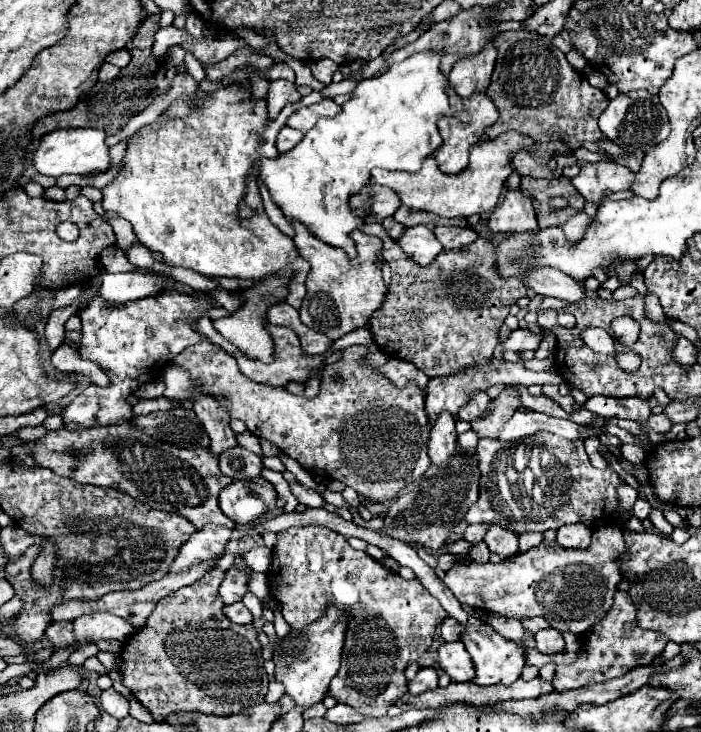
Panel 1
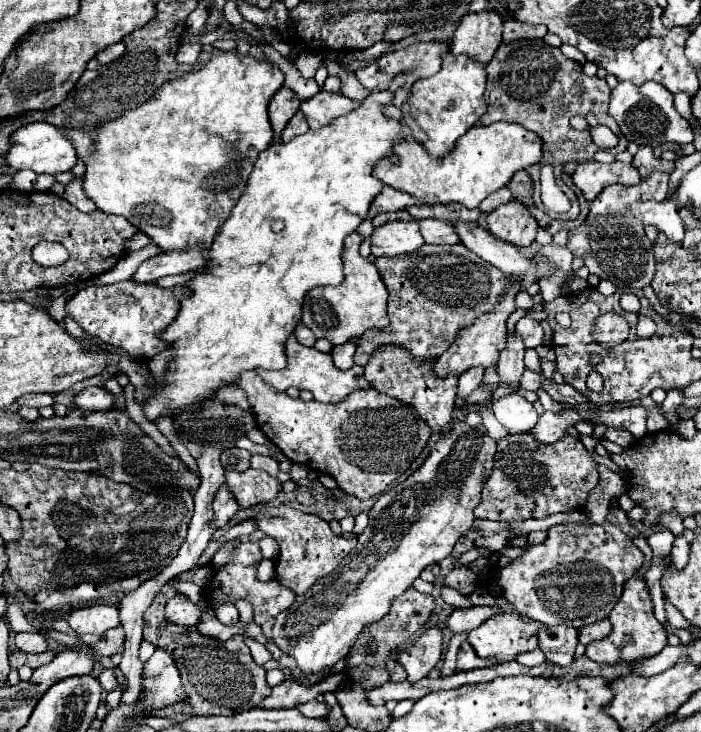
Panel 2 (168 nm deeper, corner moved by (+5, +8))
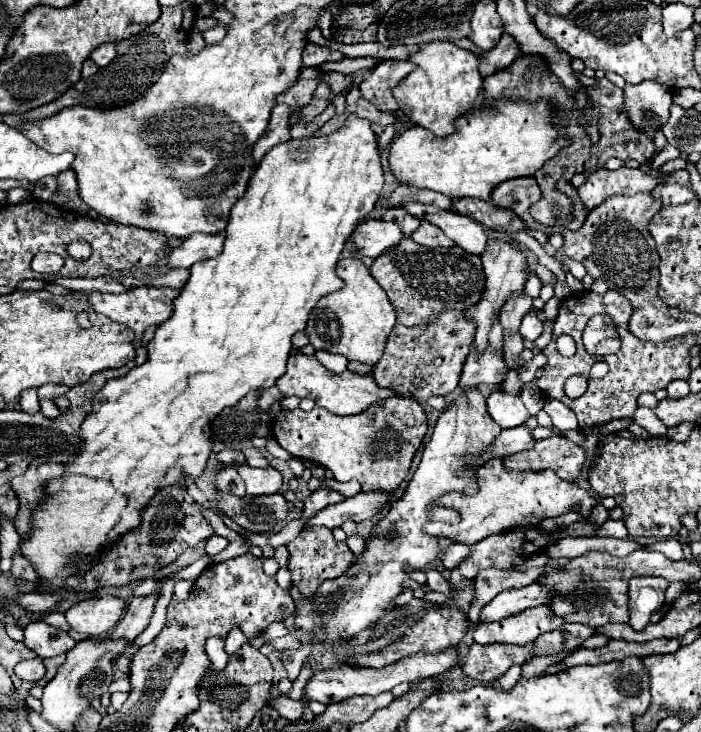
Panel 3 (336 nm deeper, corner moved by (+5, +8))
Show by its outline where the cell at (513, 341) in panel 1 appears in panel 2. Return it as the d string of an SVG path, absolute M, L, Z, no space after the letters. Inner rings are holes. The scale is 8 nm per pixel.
M531 317L519 319L515 325L515 331L523 339L525 347L537 347L543 343L543 327L539 325L539 321L535 321Z

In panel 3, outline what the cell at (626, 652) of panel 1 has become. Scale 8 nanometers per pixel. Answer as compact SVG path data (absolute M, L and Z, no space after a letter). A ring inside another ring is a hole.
M633 577L629 581L629 625L635 631L643 631L655 611L665 603L665 591L669 581L663 577Z

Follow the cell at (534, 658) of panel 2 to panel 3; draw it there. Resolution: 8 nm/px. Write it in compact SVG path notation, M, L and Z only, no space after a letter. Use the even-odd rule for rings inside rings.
M513 667L513 669L509 669L501 679L499 679L499 685L501 685L501 689L511 689L515 683L517 683L517 679L519 679L519 673L521 673L521 669L519 667Z

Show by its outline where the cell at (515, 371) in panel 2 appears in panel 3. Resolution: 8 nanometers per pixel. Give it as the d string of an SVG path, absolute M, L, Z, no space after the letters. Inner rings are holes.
M521 293L521 295L511 295L505 305L501 307L501 315L499 315L499 321L503 325L503 329L513 329L517 331L519 325L521 325L521 317L525 313L531 311L531 297L527 293Z

